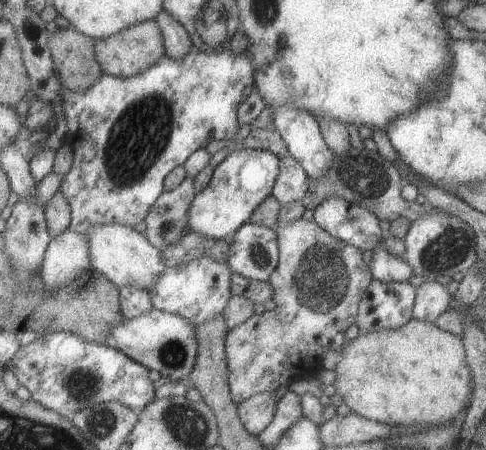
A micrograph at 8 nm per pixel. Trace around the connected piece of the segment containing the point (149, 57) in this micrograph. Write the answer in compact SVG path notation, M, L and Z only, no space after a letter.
M156 20L139 22L127 30L121 30L115 36L96 39L96 42L97 58L104 72L123 78L133 78L133 76L149 70L151 66L155 66L163 56L167 56L165 38L163 38L161 26Z

